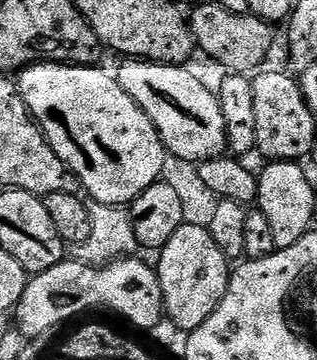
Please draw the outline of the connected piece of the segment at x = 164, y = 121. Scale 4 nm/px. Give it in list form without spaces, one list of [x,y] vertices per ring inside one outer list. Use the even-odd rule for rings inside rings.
[[[126,58],[122,63],[125,64],[119,69],[116,68],[115,71],[119,85],[123,85],[127,97],[131,97],[131,101],[135,101],[135,105],[139,105],[139,109],[143,109],[147,117],[151,117],[151,125],[155,125],[166,152],[172,158],[174,155],[175,158],[182,159],[185,163],[200,165],[209,159],[220,159],[226,154],[229,134],[223,121],[223,109],[219,105],[217,91],[214,88],[205,87],[204,81],[199,76],[192,75],[188,71],[190,68],[185,65],[150,63],[131,58]]]

